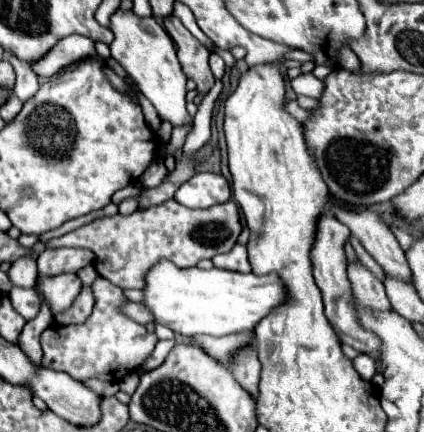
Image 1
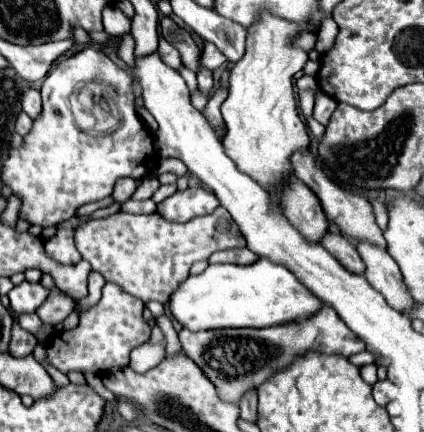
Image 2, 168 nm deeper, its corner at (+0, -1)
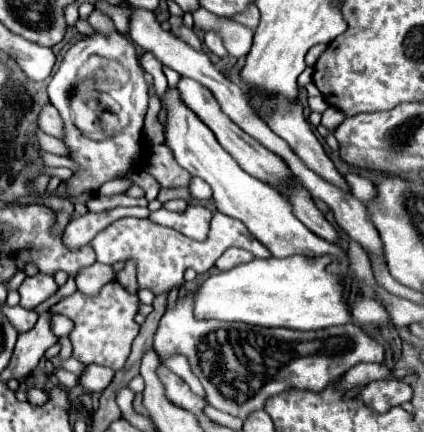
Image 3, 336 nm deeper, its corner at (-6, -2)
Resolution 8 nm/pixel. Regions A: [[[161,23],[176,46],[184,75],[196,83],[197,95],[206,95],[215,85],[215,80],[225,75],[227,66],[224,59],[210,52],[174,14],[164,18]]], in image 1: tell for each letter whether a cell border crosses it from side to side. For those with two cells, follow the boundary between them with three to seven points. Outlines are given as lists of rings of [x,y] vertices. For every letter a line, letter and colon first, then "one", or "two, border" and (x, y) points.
A: two, border (211, 52), (208, 63), (212, 76), (215, 79)

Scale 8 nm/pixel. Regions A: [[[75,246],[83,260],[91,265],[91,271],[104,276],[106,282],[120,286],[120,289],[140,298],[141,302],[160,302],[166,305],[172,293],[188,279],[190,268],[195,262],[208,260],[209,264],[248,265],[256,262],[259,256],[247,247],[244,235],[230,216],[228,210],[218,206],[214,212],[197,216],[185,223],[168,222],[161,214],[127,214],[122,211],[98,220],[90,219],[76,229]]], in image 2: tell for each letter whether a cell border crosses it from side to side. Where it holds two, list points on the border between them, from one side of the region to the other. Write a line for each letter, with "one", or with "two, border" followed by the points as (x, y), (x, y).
A: two, border (246, 247), (216, 250), (207, 259)

